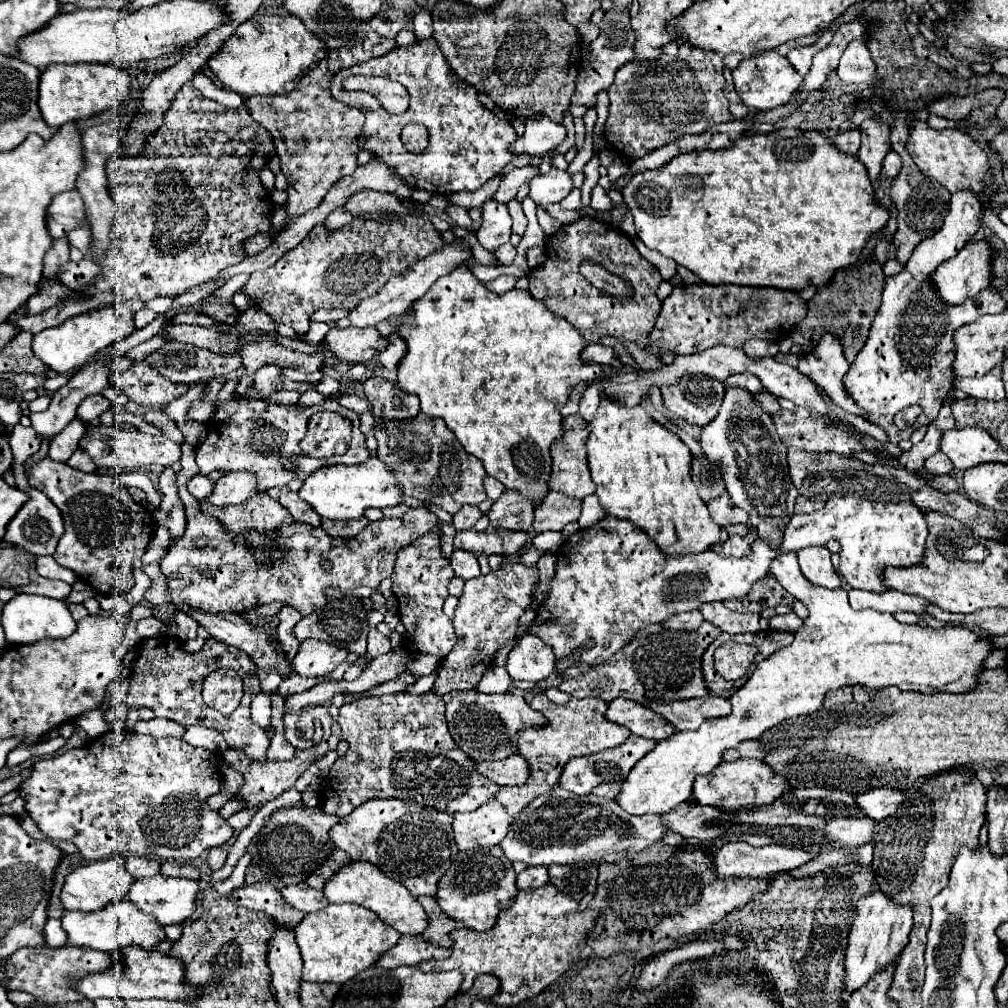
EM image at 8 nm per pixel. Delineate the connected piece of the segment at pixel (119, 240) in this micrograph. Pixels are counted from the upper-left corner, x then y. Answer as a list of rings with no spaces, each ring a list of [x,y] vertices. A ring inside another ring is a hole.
[[[186,82],[166,112],[162,130],[146,142],[144,154],[130,160],[108,160],[108,182],[112,198],[122,210],[122,218],[112,226],[110,252],[104,266],[100,266],[98,278],[94,278],[94,282],[90,282],[84,290],[76,290],[80,298],[64,298],[58,306],[48,308],[42,314],[12,314],[8,320],[18,322],[20,330],[38,334],[78,316],[80,312],[96,310],[100,306],[114,304],[116,300],[148,302],[158,296],[180,296],[184,290],[216,278],[220,270],[242,262],[246,258],[244,242],[256,234],[266,234],[272,226],[272,198],[260,182],[260,168],[270,160],[264,154],[272,152],[274,146],[270,132],[250,118],[246,104],[240,110],[230,110],[202,96],[192,82]]]

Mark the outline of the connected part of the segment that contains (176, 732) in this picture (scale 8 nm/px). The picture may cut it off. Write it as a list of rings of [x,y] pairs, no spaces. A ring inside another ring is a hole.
[[[154,718],[154,720],[148,720],[148,722],[140,720],[134,726],[136,734],[150,734],[150,736],[156,736],[156,738],[164,738],[164,736],[180,738],[182,730],[184,730],[182,726],[178,726],[176,722],[166,722],[164,718]]]

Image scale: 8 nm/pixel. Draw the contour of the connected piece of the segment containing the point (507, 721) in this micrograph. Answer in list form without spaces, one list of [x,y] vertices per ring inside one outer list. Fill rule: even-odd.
[[[454,690],[442,698],[446,702],[446,720],[454,742],[476,762],[480,760],[496,762],[508,758],[510,754],[516,754],[518,732],[522,728],[548,724],[542,712],[530,708],[530,704],[522,696],[510,692],[480,694],[478,690],[462,690],[462,692]]]

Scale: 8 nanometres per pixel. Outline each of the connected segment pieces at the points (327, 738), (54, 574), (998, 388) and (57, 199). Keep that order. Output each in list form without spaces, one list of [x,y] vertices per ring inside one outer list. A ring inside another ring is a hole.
[[[324,732],[324,738],[322,738],[322,744],[320,744],[320,746],[308,748],[308,750],[296,750],[296,756],[290,758],[290,760],[284,760],[284,762],[274,762],[274,760],[250,762],[250,758],[246,758],[246,756],[236,756],[236,754],[242,754],[242,752],[232,752],[232,748],[230,748],[230,750],[228,750],[228,762],[230,762],[238,772],[244,774],[244,786],[242,786],[242,790],[240,790],[236,796],[244,798],[248,806],[258,806],[258,804],[262,806],[262,804],[274,800],[276,796],[280,796],[282,792],[286,792],[288,788],[292,788],[292,784],[302,776],[302,772],[304,772],[308,766],[312,766],[312,764],[316,764],[318,760],[322,760],[322,758],[326,756],[326,752],[336,750],[336,746],[338,746],[340,740],[342,740],[342,738],[336,740],[330,732]]]
[[[38,556],[36,558],[36,572],[42,578],[54,578],[54,580],[62,580],[62,582],[68,582],[68,584],[78,582],[78,576],[72,570],[60,566],[52,556]]]
[[[986,374],[980,378],[958,378],[954,388],[966,392],[972,398],[982,400],[1004,400],[1004,382],[996,374]]]
[[[78,190],[56,194],[46,210],[46,226],[50,230],[50,236],[54,238],[66,236],[70,230],[74,230],[80,224],[78,218],[82,220],[84,212],[86,208]]]

